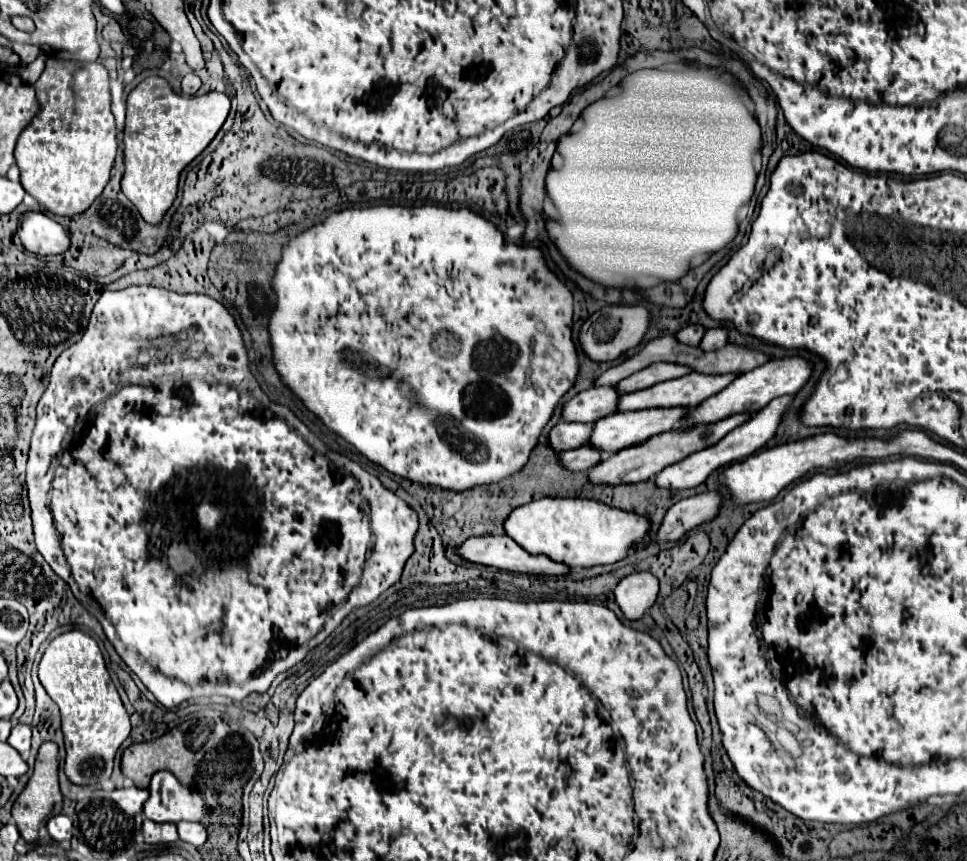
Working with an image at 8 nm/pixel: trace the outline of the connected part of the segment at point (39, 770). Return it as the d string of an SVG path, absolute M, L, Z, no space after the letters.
M42 743L40 745L34 773L28 779L24 791L18 795L18 799L12 807L12 817L14 817L16 827L18 827L18 831L26 843L34 843L38 839L38 829L48 823L54 805L62 801L62 793L58 789L58 759L56 759L56 755L58 755L56 743Z

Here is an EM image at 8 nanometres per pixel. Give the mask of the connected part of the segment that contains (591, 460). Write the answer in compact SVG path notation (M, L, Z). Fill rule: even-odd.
M590 445L568 449L560 453L560 465L568 471L588 471L602 459L602 453Z

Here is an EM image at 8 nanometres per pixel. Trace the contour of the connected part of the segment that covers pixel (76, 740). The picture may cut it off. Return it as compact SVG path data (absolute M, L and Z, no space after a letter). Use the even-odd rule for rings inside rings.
M68 631L54 637L42 655L38 677L62 713L66 777L76 785L92 785L110 779L114 755L130 735L130 715L120 701L96 641L82 631Z

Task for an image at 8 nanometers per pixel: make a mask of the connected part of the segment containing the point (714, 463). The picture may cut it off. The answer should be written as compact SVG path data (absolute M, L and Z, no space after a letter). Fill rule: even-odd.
M790 395L772 399L764 409L756 411L754 415L750 415L750 419L744 425L736 427L732 433L722 437L716 445L706 447L700 453L692 453L684 461L678 461L676 465L668 465L668 469L662 469L654 477L654 483L660 485L660 489L690 489L690 487L700 485L714 469L726 467L726 465L730 465L730 463L734 463L738 459L744 459L744 457L752 455L752 453L756 453L758 449L762 449L766 445L768 439L772 439L772 435L774 435L774 431L776 431L776 427L780 423L780 417L782 417L784 409L790 405L790 401L792 401Z

